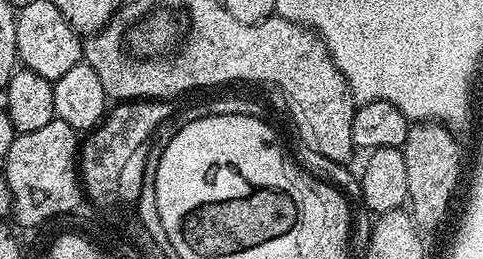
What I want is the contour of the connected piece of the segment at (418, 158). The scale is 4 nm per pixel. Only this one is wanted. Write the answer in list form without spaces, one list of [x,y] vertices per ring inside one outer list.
[[[428,121],[412,124],[401,147],[406,164],[409,213],[420,230],[439,229],[450,214],[451,199],[458,190],[455,145],[456,139],[447,126]]]

